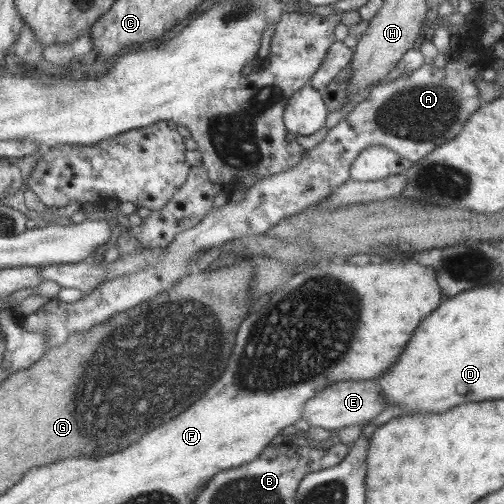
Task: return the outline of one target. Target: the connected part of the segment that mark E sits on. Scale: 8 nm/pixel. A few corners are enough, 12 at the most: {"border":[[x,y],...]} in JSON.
{"border":[[374,380],[331,383],[301,417],[329,431],[366,424],[385,408]]}

